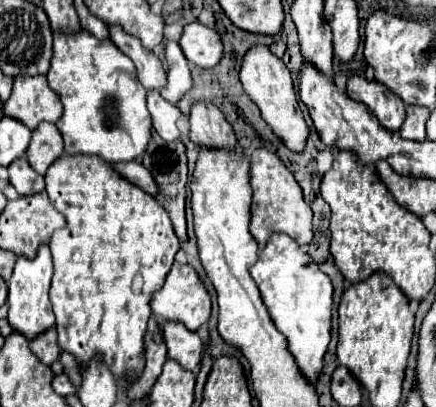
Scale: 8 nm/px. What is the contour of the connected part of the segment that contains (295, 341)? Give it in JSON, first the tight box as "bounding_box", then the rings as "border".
{"bounding_box":[250,233,332,383],"border":[[[284,233],[270,235],[264,249],[258,253],[258,261],[250,267],[250,275],[256,281],[262,301],[266,303],[270,317],[280,333],[288,339],[288,349],[294,355],[298,367],[310,383],[316,381],[322,369],[322,357],[330,343],[330,317],[332,317],[332,283],[326,273],[300,251],[300,245]]]}

